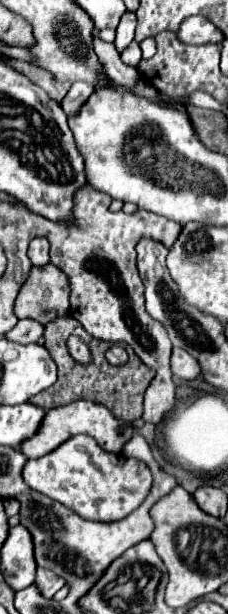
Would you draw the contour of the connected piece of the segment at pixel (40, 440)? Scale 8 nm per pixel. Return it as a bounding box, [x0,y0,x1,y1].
[20,401,138,459]

